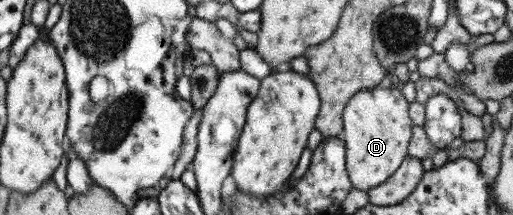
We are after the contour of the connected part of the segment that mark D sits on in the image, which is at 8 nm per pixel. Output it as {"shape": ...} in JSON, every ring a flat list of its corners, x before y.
{"shape":[[372,87,354,94,344,107,341,138,346,147,346,168,353,189,370,191,384,183,409,155,407,150,413,137,414,125,408,117,408,101,396,87]]}

